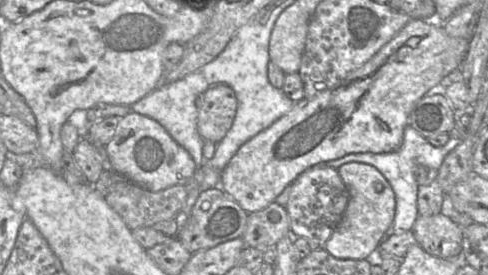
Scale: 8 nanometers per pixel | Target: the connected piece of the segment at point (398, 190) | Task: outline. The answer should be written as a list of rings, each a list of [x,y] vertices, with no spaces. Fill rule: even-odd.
[[[459,121],[456,122],[455,130],[450,132],[449,141],[442,147],[435,147],[428,139],[422,136],[412,126],[407,125],[404,130],[404,138],[401,146],[391,152],[386,153],[351,153],[339,159],[323,163],[324,165],[339,169],[342,165],[350,162],[366,163],[377,168],[388,180],[396,197],[396,210],[393,224],[389,234],[399,234],[404,231],[413,230],[414,224],[419,217],[417,198],[419,184],[416,178],[417,166],[426,166],[437,170],[444,158],[463,140],[467,129]]]

